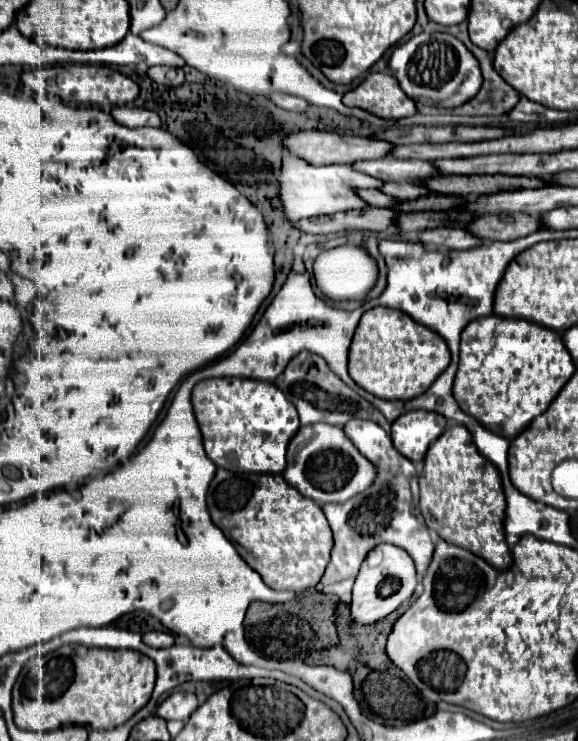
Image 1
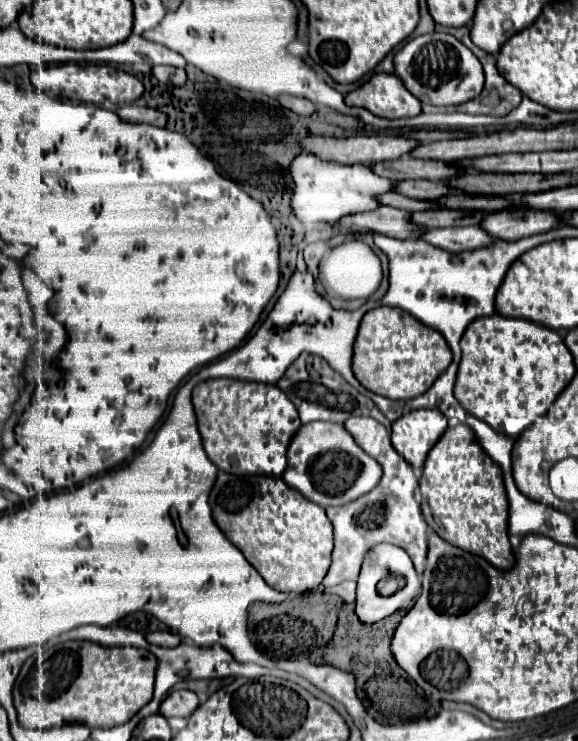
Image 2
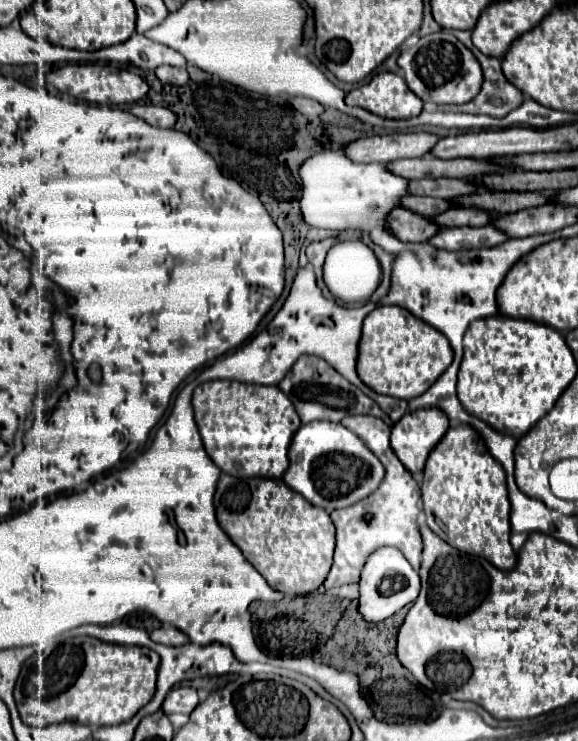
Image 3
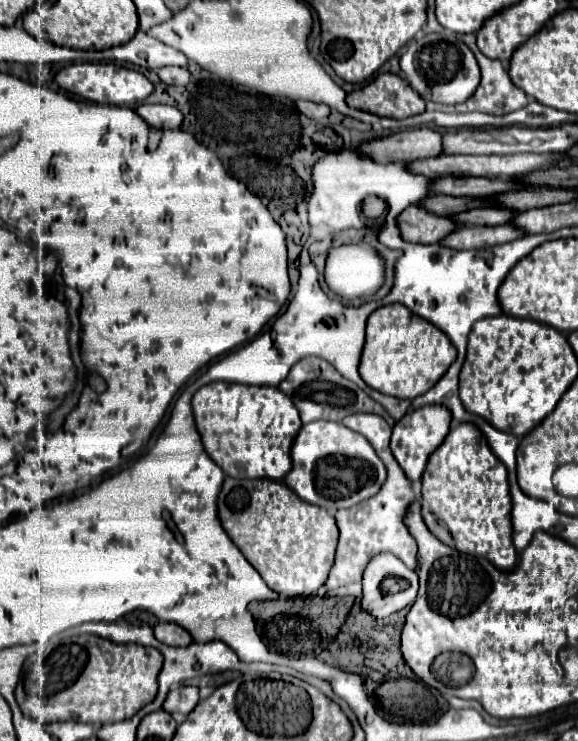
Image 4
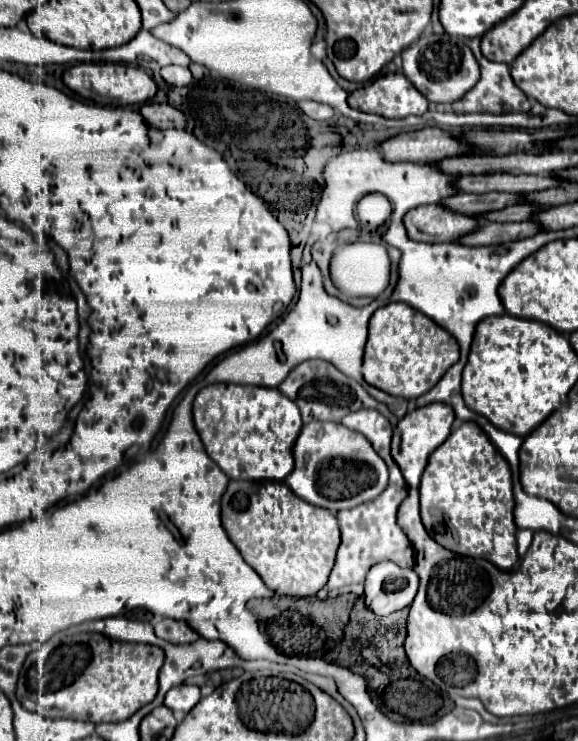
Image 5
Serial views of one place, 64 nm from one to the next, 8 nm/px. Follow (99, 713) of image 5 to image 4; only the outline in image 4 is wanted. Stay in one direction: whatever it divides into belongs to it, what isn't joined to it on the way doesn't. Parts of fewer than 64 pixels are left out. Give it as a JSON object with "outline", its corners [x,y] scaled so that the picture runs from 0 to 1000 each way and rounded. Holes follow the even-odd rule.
{"outline":[[[104,856],[93,858],[80,877],[69,883],[48,885],[38,901],[38,912],[28,928],[28,945],[35,958],[45,966],[59,966],[69,977],[100,974],[100,972],[138,972],[152,977],[183,977],[228,969],[246,953],[266,945],[273,934],[273,907],[280,901],[280,883],[260,872],[239,869],[201,869],[159,856],[135,856],[121,861],[125,866],[104,864]]]}

